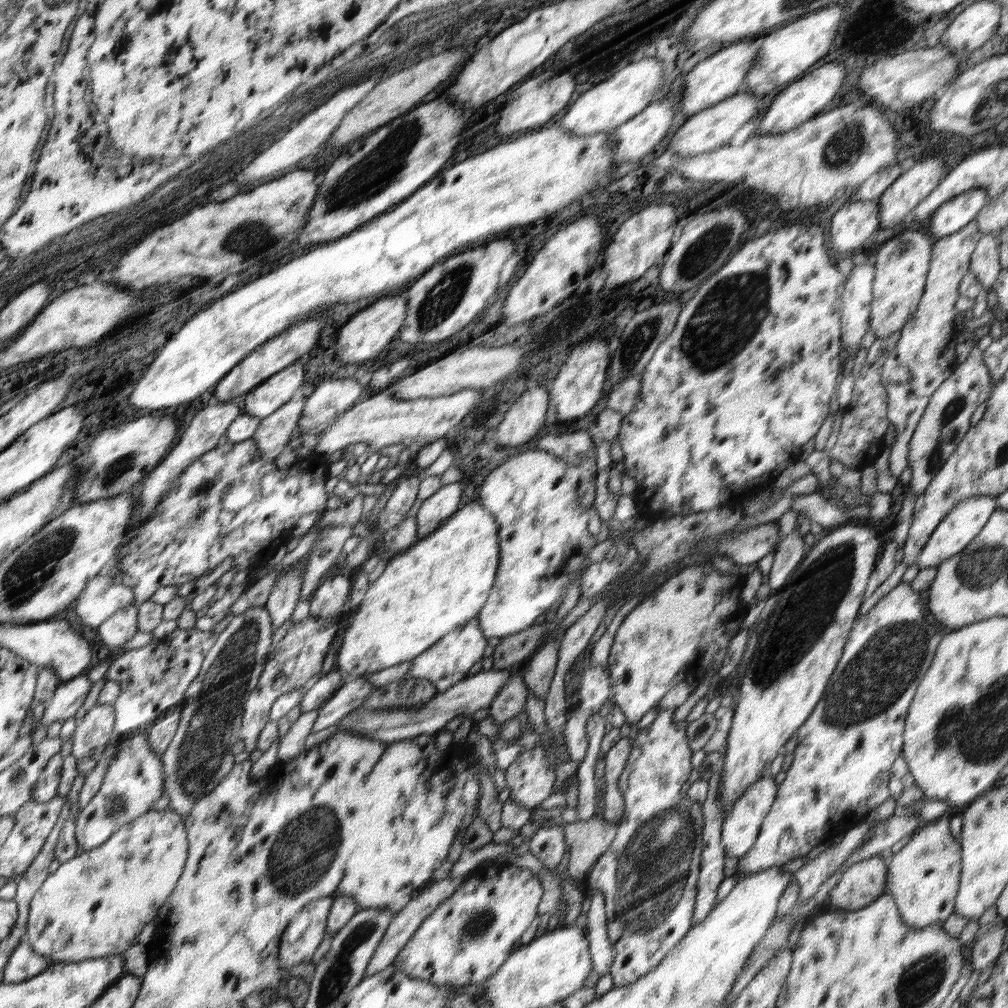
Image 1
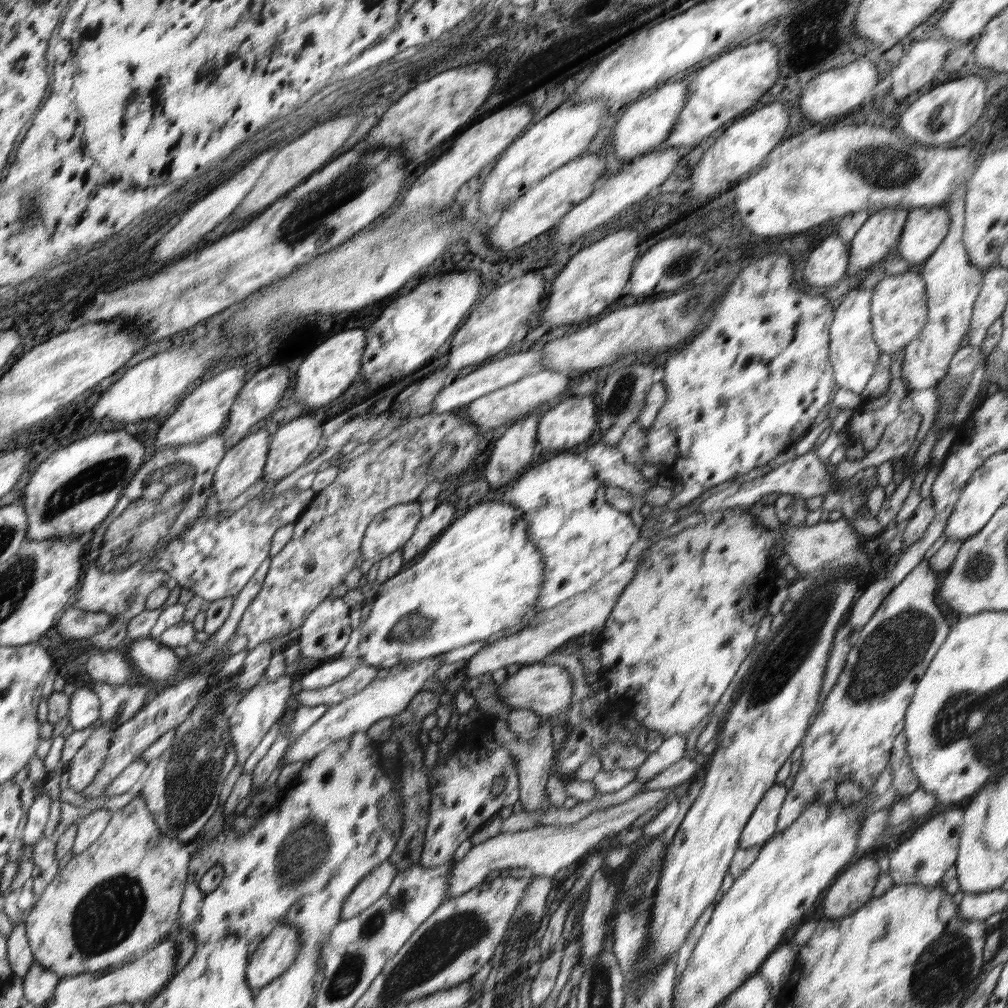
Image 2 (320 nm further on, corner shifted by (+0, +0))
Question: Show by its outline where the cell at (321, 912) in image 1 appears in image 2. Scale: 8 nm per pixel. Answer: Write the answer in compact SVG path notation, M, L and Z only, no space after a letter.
M276 924L248 960L248 986L262 989L280 976L300 952L301 940L295 928L289 924Z

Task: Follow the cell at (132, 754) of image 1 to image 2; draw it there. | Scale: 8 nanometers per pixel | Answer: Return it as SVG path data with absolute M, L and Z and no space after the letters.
M106 807L96 809L82 818L77 824L77 833L73 847L71 848L73 857L83 854L85 850L99 840L103 830L107 828L111 820L110 812Z

